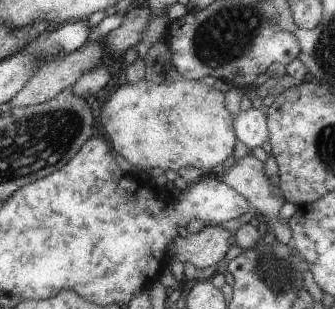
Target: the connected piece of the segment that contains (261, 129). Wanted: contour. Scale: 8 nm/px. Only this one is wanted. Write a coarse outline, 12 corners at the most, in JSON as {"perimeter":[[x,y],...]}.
{"perimeter":[[257,109],[236,115],[236,138],[250,150],[269,140]]}

